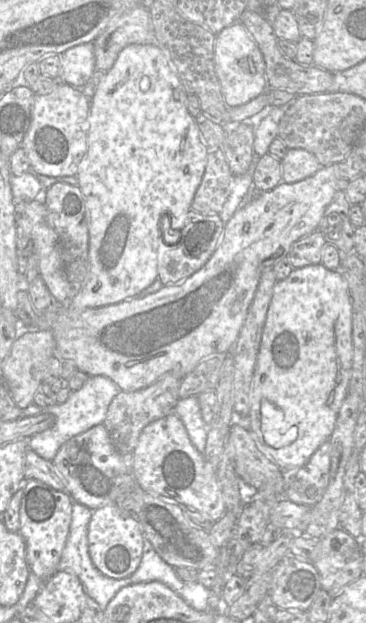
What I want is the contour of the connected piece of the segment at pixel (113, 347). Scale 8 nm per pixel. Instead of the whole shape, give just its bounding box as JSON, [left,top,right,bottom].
[35,165,342,392]

